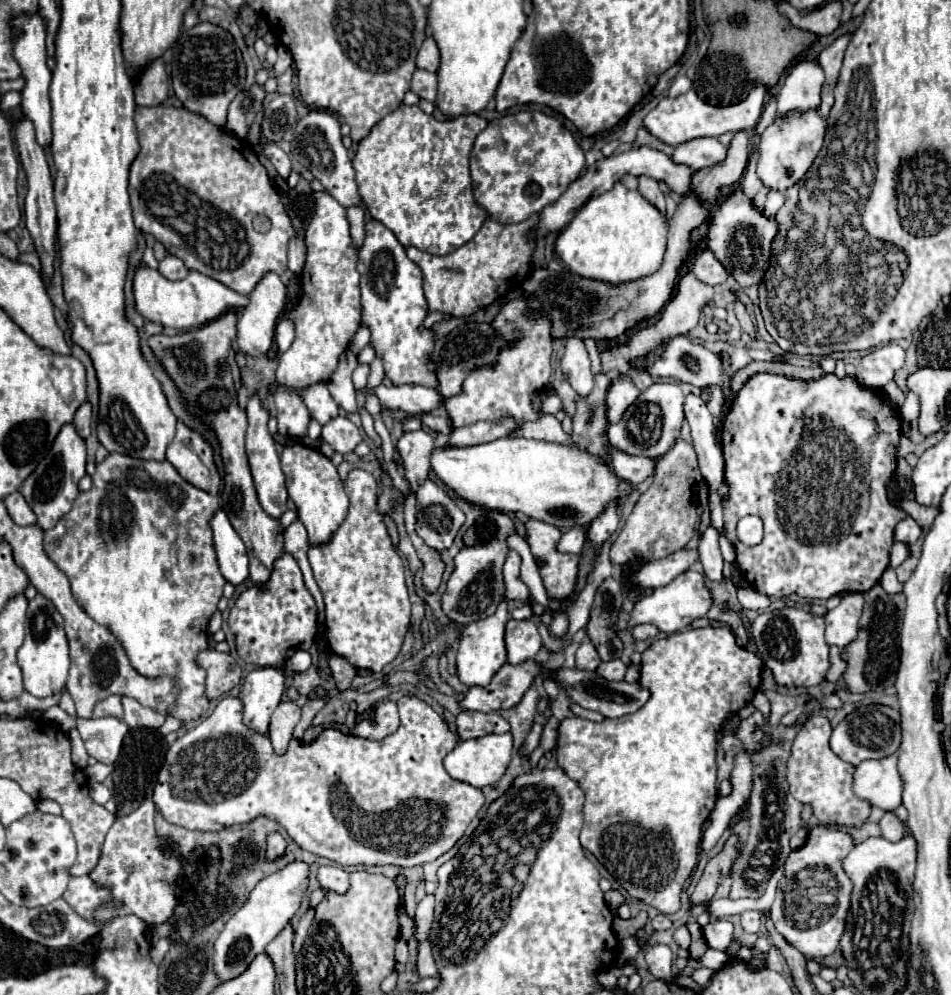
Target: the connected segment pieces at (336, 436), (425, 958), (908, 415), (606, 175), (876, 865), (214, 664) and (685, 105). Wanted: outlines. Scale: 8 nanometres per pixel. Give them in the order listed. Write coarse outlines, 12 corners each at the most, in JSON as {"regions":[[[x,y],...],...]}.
{"regions":[[[347,417],[321,427],[319,439],[303,437],[307,447],[329,443],[337,453],[351,453],[363,437]],[[431,941],[419,943],[417,969],[421,977],[439,975]],[[907,393],[901,405],[901,417],[905,421],[919,419],[919,397]],[[635,147],[587,167],[541,211],[533,237],[559,233],[593,197],[623,175],[663,181],[681,197],[691,169],[669,155]],[[869,837],[843,859],[853,879],[851,917],[863,889],[881,869],[913,893],[917,841]],[[205,649],[197,665],[207,671],[209,701],[229,693],[241,667],[229,653]],[[767,85],[735,105],[707,105],[691,89],[661,99],[643,125],[679,145],[697,137],[751,131]]]}

